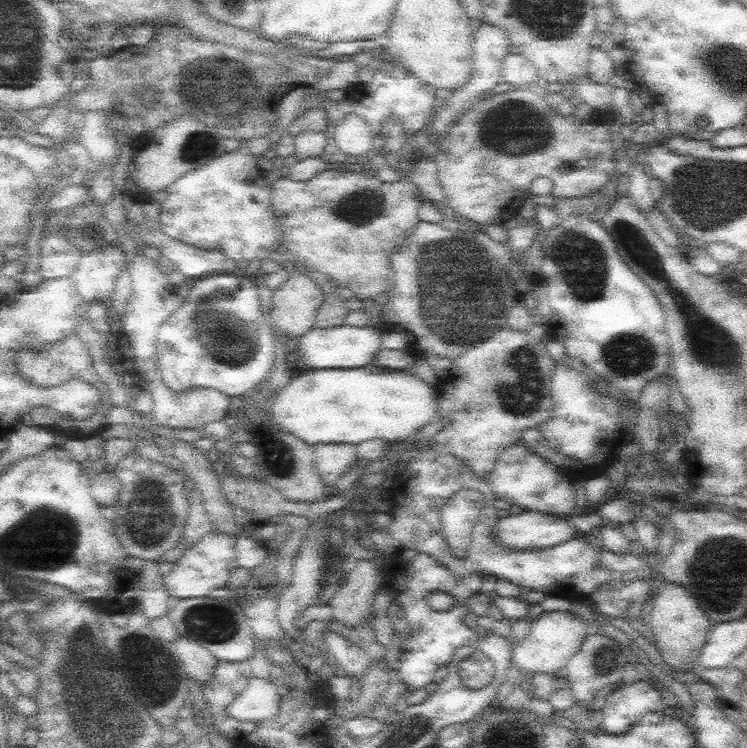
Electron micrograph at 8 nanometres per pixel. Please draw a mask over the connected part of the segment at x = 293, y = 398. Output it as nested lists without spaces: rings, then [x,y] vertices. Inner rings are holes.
[[[368,364],[362,366],[362,368],[356,368],[356,370],[308,370],[306,374],[292,378],[292,380],[288,382],[288,386],[284,386],[283,389],[280,390],[280,393],[274,397],[274,401],[270,403],[270,414],[272,414],[274,422],[280,426],[283,432],[300,438],[303,442],[306,442],[312,447],[322,444],[352,444],[357,446],[362,442],[372,439],[382,439],[389,442],[390,445],[393,445],[405,441],[408,437],[412,437],[412,435],[416,435],[423,426],[435,421],[436,411],[438,411],[438,400],[440,400],[440,396],[438,396],[436,392],[436,388],[430,387],[423,382],[411,369],[404,371],[395,369],[386,370],[381,367],[378,368],[376,364]]]

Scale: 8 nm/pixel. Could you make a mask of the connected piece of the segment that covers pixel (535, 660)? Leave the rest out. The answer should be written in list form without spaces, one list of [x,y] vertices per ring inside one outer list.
[[[543,611],[532,622],[528,637],[514,643],[511,663],[526,677],[532,677],[536,672],[562,675],[568,661],[588,639],[589,632],[587,624],[568,611]]]

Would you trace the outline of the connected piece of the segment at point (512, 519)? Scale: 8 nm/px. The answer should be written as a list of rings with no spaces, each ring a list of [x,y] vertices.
[[[536,510],[502,517],[494,527],[496,542],[510,550],[552,548],[579,535],[579,529],[570,520]]]

